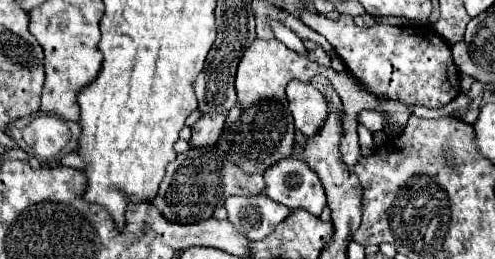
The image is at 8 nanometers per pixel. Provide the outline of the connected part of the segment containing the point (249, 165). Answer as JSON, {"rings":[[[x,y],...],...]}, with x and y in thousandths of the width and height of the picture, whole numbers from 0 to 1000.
{"rings":[[[515,151],[483,236],[475,297],[479,398],[463,429],[442,537],[442,568],[451,568],[459,606],[483,622],[483,645],[507,668],[515,668],[515,653],[535,660],[584,606],[592,583],[592,452],[580,405],[576,336],[588,305],[624,313],[640,282],[644,251],[620,212],[588,197],[560,151]]]}

